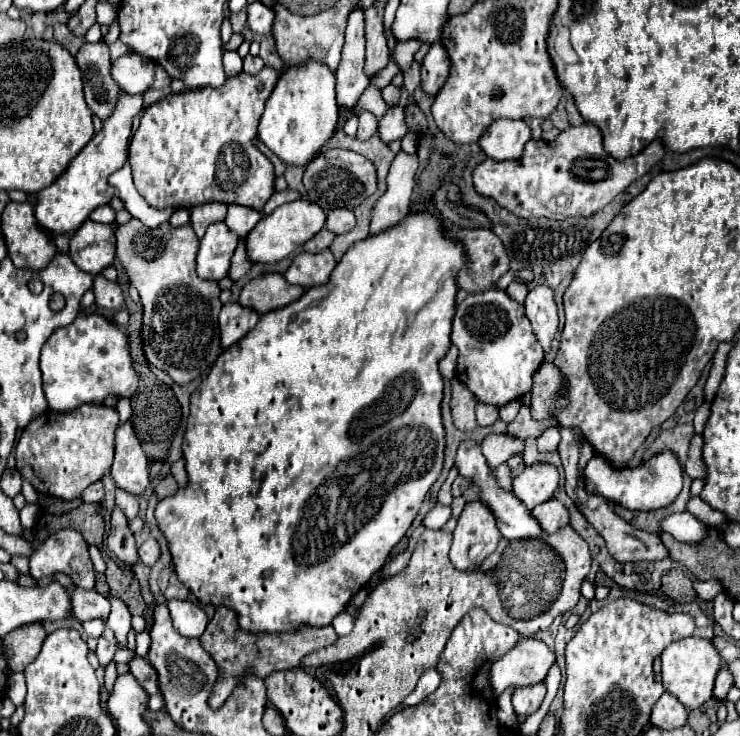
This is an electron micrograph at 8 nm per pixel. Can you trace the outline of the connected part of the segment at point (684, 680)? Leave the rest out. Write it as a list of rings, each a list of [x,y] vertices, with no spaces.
[[[682,638],[662,652],[662,684],[668,694],[676,696],[686,708],[700,708],[712,698],[714,678],[720,670],[720,654],[710,640]]]

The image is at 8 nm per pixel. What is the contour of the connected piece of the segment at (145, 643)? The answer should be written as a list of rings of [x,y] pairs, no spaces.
[[[148,632],[136,634],[136,650],[134,650],[134,652],[136,652],[138,656],[144,656],[144,658],[146,658],[148,648],[150,648],[150,634],[148,634]]]

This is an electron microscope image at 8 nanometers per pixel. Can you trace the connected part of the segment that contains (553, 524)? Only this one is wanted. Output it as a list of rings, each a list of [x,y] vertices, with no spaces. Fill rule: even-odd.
[[[550,498],[548,502],[536,506],[532,510],[532,516],[540,522],[540,528],[546,534],[554,534],[560,528],[568,526],[568,510],[556,498]]]

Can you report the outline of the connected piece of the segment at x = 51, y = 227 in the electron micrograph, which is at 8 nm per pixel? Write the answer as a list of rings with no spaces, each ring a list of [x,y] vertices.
[[[120,94],[118,102],[112,110],[112,114],[102,122],[102,130],[94,134],[94,138],[80,150],[80,154],[70,162],[70,166],[64,170],[52,186],[44,188],[42,192],[36,194],[34,202],[34,214],[38,224],[54,234],[70,234],[76,232],[90,216],[92,210],[98,206],[104,206],[110,202],[110,198],[116,194],[112,186],[108,184],[108,176],[120,170],[124,162],[128,160],[128,142],[132,134],[132,118],[144,108],[142,94],[132,96],[132,94]]]

